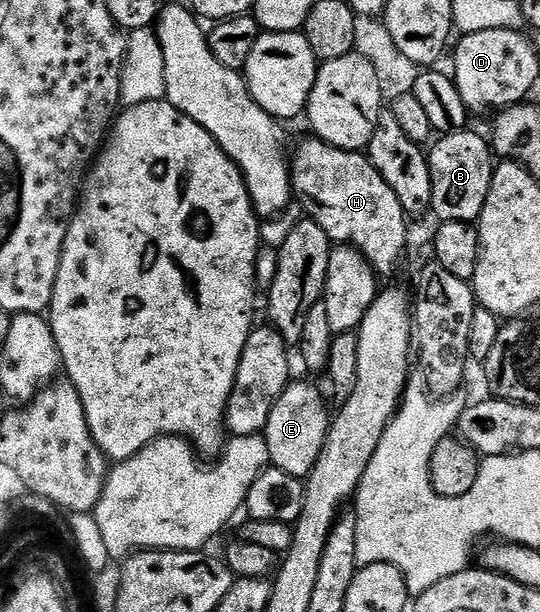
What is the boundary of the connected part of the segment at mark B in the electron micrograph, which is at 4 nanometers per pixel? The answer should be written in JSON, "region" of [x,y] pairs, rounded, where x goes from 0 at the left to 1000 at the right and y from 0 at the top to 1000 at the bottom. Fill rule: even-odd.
{"region":[[[844,212],[815,221],[796,237],[794,266],[798,270],[798,346],[813,351],[815,361],[863,359],[885,361],[906,317],[913,266],[913,242],[874,212]]]}

